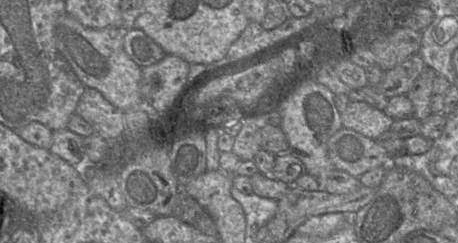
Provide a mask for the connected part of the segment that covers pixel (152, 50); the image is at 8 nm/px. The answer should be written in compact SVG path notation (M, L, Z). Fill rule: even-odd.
M141 29L124 30L124 50L140 67L147 67L160 62L165 51Z

